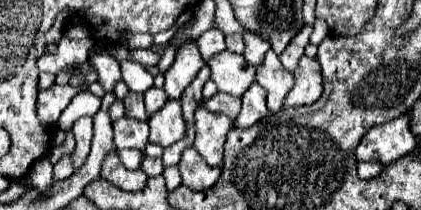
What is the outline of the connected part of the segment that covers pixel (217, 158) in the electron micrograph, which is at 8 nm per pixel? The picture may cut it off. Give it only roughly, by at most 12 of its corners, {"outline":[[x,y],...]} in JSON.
{"outline":[[195,112],[193,148],[209,166],[223,162],[223,144],[233,120]]}

